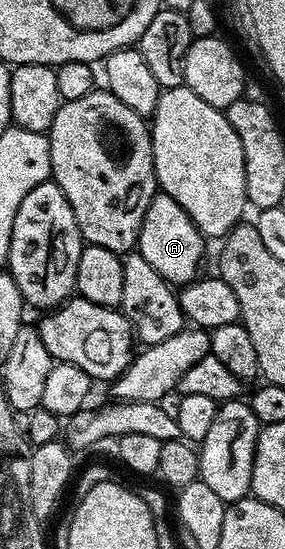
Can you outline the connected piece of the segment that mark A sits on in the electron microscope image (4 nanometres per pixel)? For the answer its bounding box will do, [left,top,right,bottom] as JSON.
[138,193,206,285]

